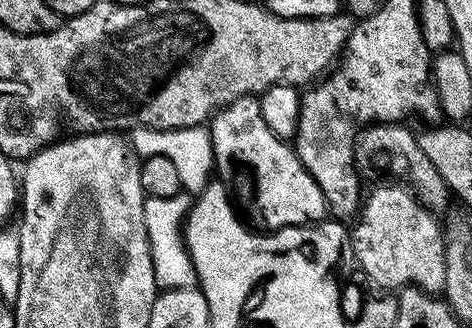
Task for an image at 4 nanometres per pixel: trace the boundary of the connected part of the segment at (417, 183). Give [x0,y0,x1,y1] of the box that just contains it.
[354,122,452,214]

